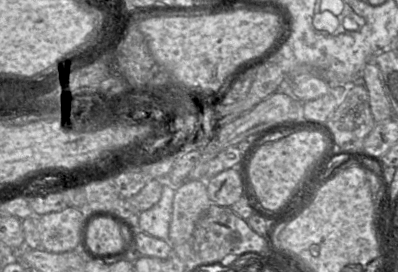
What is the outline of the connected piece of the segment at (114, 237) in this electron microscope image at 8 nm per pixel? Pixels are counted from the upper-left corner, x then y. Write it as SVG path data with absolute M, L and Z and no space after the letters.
M98 217L90 222L86 241L94 252L100 254L122 253L126 249L126 240L121 227L106 217Z

